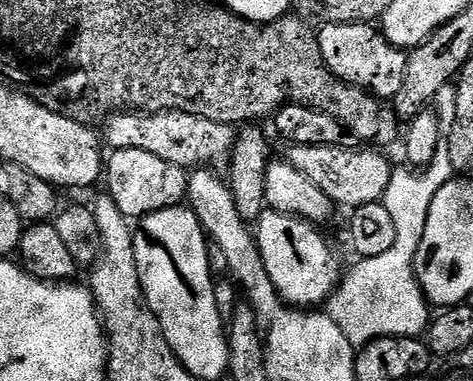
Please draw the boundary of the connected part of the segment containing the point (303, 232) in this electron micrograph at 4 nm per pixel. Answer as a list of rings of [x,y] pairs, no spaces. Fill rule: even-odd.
[[[277,212],[263,213],[256,223],[256,241],[264,268],[279,296],[289,305],[317,307],[329,299],[340,281],[338,258],[330,251],[325,236],[318,230],[321,229],[315,223],[304,218]]]

